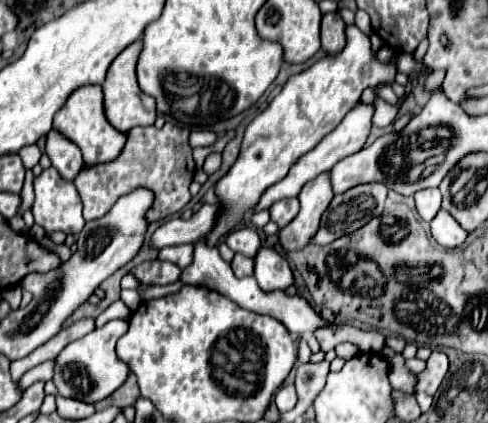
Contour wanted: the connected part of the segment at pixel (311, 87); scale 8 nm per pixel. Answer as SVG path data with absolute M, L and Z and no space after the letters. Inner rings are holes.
M345 26L345 38L347 44L339 54L327 54L303 72L293 74L273 102L245 128L237 162L227 176L217 182L221 218L207 236L209 244L215 246L223 234L245 218L267 186L279 182L301 154L309 152L325 134L333 132L345 114L359 102L365 88L395 80L397 68L393 64L381 64L373 56L367 34L363 34L357 26Z

